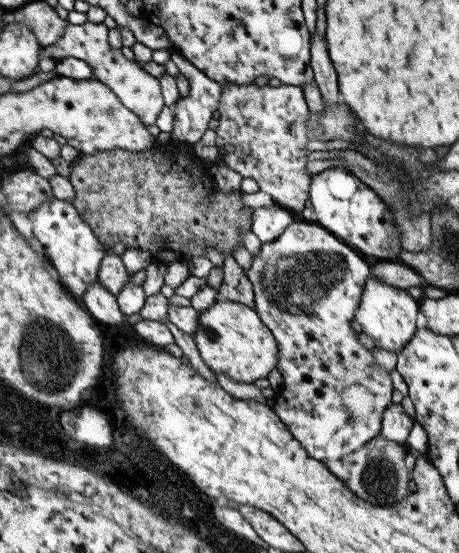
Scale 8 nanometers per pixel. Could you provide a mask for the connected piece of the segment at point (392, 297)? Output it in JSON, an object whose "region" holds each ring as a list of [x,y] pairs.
{"region":[[[371,273],[363,287],[354,320],[358,321],[363,332],[372,338],[376,345],[375,350],[383,349],[400,353],[410,343],[410,339],[414,337],[415,331],[421,323],[419,302],[420,300],[412,298],[408,294],[408,290],[385,284]]]}

